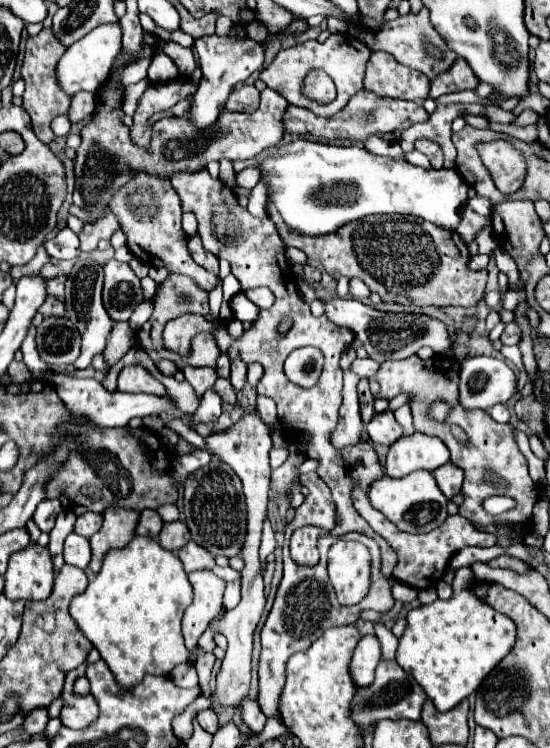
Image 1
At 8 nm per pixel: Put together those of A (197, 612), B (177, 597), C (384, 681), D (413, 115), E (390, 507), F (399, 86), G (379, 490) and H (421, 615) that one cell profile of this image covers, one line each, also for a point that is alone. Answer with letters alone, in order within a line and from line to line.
A
B
C
D
E G
F
H

